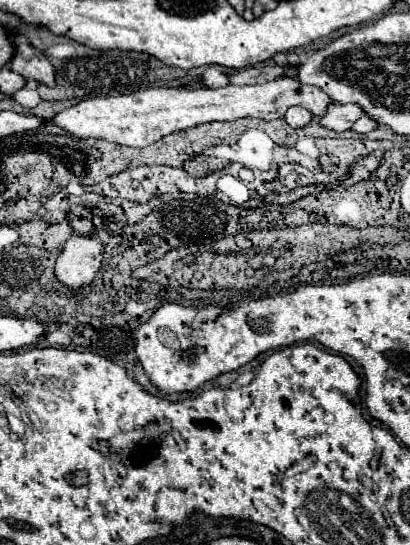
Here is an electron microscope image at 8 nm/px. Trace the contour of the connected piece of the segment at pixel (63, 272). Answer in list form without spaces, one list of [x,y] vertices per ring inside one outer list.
[[[72,235],[60,251],[54,267],[56,281],[66,287],[90,285],[102,261],[102,245],[96,237]]]

